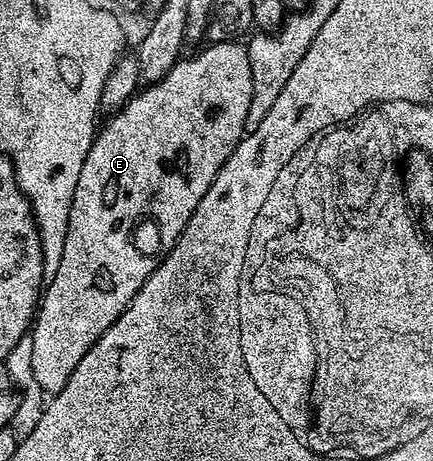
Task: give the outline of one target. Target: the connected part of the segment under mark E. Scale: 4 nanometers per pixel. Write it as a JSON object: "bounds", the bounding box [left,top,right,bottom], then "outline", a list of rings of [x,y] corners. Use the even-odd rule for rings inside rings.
{"bounds":[31,40,251,395],"outline":[[[240,40],[218,41],[216,43],[206,44],[206,49],[202,53],[197,53],[194,57],[186,56],[178,61],[163,79],[146,84],[144,88],[133,94],[128,102],[117,113],[108,118],[109,121],[98,128],[91,151],[87,151],[87,159],[83,159],[83,171],[79,171],[79,183],[75,183],[75,195],[71,203],[71,219],[67,223],[67,243],[63,243],[63,259],[59,259],[59,271],[55,271],[44,286],[41,294],[41,300],[38,304],[35,314],[35,320],[31,326],[31,371],[33,372],[33,381],[41,389],[46,389],[46,394],[52,395],[57,393],[71,379],[71,371],[79,367],[79,359],[91,351],[91,347],[101,338],[103,331],[123,315],[127,303],[135,299],[139,287],[143,287],[145,280],[155,271],[155,267],[161,265],[161,261],[175,247],[183,227],[193,220],[195,207],[199,207],[199,199],[207,195],[207,187],[215,179],[217,172],[227,163],[231,151],[240,143],[247,130],[245,120],[247,111],[251,108],[251,59],[247,55],[245,45]]]}

